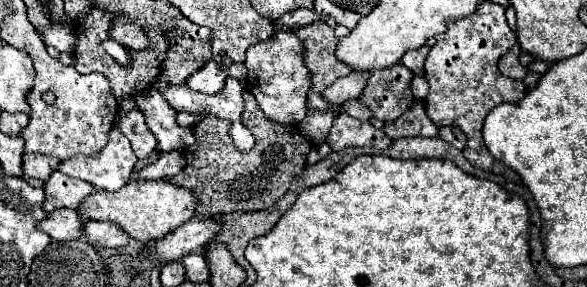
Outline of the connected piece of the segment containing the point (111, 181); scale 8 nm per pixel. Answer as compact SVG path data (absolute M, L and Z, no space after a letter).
M125 98L125 100L119 100L119 116L111 128L111 134L109 134L109 144L95 156L95 158L87 158L87 156L75 156L69 160L64 160L58 166L58 170L64 174L73 178L81 178L81 180L91 180L91 184L95 188L101 188L101 190L119 190L123 184L127 184L127 180L131 178L131 172L135 168L135 154L131 150L131 144L129 140L123 136L123 132L117 128L119 124L119 118L125 116L125 112L131 112L137 108L137 102L133 98Z

